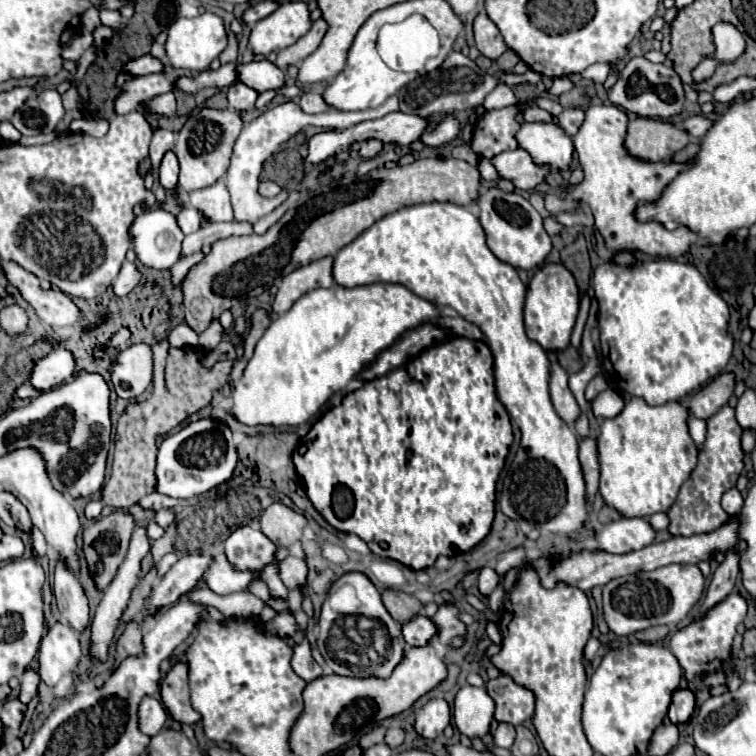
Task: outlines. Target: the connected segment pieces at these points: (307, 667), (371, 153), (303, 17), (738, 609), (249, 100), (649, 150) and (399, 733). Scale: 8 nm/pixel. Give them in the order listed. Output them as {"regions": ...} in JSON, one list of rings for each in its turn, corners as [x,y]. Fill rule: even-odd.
{"regions":[[[[303,639],[299,645],[293,647],[291,667],[293,667],[293,671],[295,671],[305,683],[309,683],[309,681],[317,679],[319,675],[323,675],[321,665],[311,657],[311,647],[309,647],[309,641],[307,641],[307,639]]],[[[363,141],[361,149],[359,149],[359,155],[363,159],[373,159],[381,149],[383,149],[383,143],[379,143],[379,141]]],[[[303,1],[279,5],[275,13],[261,19],[249,35],[249,45],[255,55],[267,57],[273,51],[285,49],[301,39],[311,29],[309,7]]],[[[729,593],[721,603],[711,607],[711,611],[707,611],[701,619],[691,621],[687,627],[671,635],[669,639],[671,653],[677,657],[685,673],[683,677],[689,683],[693,683],[699,675],[707,675],[723,667],[723,663],[731,657],[733,637],[737,633],[737,625],[745,619],[745,615],[747,615],[747,601],[739,593]]],[[[233,83],[227,91],[227,99],[229,99],[229,107],[237,109],[237,111],[251,111],[255,109],[255,99],[257,99],[257,91],[247,87],[245,83]]],[[[637,117],[631,119],[627,125],[623,145],[631,157],[657,163],[669,159],[675,151],[681,151],[687,143],[689,143],[687,133],[681,127],[659,119]]],[[[395,727],[395,729],[387,729],[387,735],[385,735],[385,743],[391,747],[391,749],[397,749],[405,739],[405,731],[401,727]]]]}

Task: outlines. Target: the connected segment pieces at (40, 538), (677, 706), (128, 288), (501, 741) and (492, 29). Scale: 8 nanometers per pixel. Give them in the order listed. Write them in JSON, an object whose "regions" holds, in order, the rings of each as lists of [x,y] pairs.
{"regions":[[[[36,527],[30,533],[32,546],[38,556],[44,556],[47,553],[47,543],[44,535]]],[[[677,689],[673,693],[673,701],[669,705],[669,719],[675,725],[687,723],[695,711],[695,695],[689,689]]],[[[125,261],[123,267],[121,267],[121,271],[119,271],[119,277],[117,277],[115,283],[113,283],[113,293],[115,293],[117,297],[125,297],[125,295],[129,295],[135,287],[139,287],[141,281],[143,281],[143,275],[141,275],[139,267],[137,267],[135,263]]],[[[499,723],[497,731],[493,733],[493,739],[495,739],[495,745],[511,749],[511,745],[515,741],[515,727],[509,723]]],[[[481,11],[475,21],[473,21],[473,33],[475,33],[475,45],[481,51],[481,55],[489,57],[489,59],[497,59],[505,49],[505,41],[499,35],[499,29],[495,27],[495,23],[485,15],[485,11]]]]}

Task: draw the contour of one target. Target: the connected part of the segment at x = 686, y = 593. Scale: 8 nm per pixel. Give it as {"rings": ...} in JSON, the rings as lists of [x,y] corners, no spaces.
{"rings":[[[665,565],[655,571],[639,571],[627,577],[613,579],[603,587],[603,617],[609,629],[619,637],[643,631],[653,625],[677,625],[687,617],[691,607],[701,599],[704,590],[705,578],[697,565]]]}

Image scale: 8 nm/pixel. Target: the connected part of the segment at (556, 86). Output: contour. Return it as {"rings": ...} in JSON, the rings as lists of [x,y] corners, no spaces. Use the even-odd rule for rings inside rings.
{"rings":[[[557,77],[557,79],[553,79],[551,89],[549,89],[547,93],[551,93],[551,95],[561,95],[561,93],[565,93],[565,91],[569,91],[569,89],[573,89],[573,81],[571,81],[569,77]]]}

